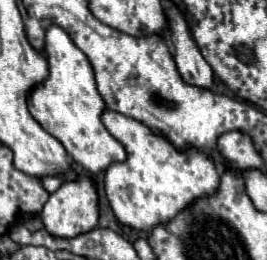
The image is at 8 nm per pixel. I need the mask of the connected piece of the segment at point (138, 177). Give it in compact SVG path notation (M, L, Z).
M110 109L104 111L102 121L110 135L116 137L128 153L128 159L124 163L110 165L104 177L106 199L122 225L136 231L152 231L154 227L172 221L192 201L216 193L220 173L206 153L196 149L180 153L174 149L174 145L170 145L170 141L150 133L150 129L146 129L146 125L140 121Z

